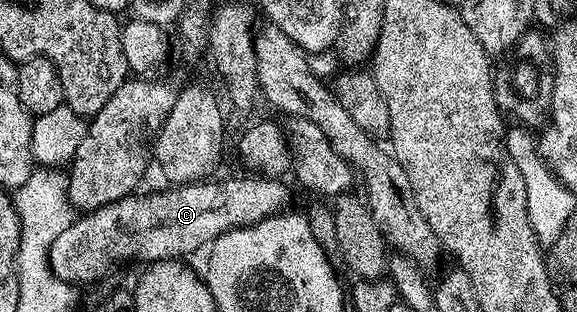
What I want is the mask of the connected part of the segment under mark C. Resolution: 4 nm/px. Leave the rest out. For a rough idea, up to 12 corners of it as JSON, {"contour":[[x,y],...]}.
{"contour":[[276,177],[133,193],[49,247],[81,285],[123,259],[183,260],[279,215]]}

